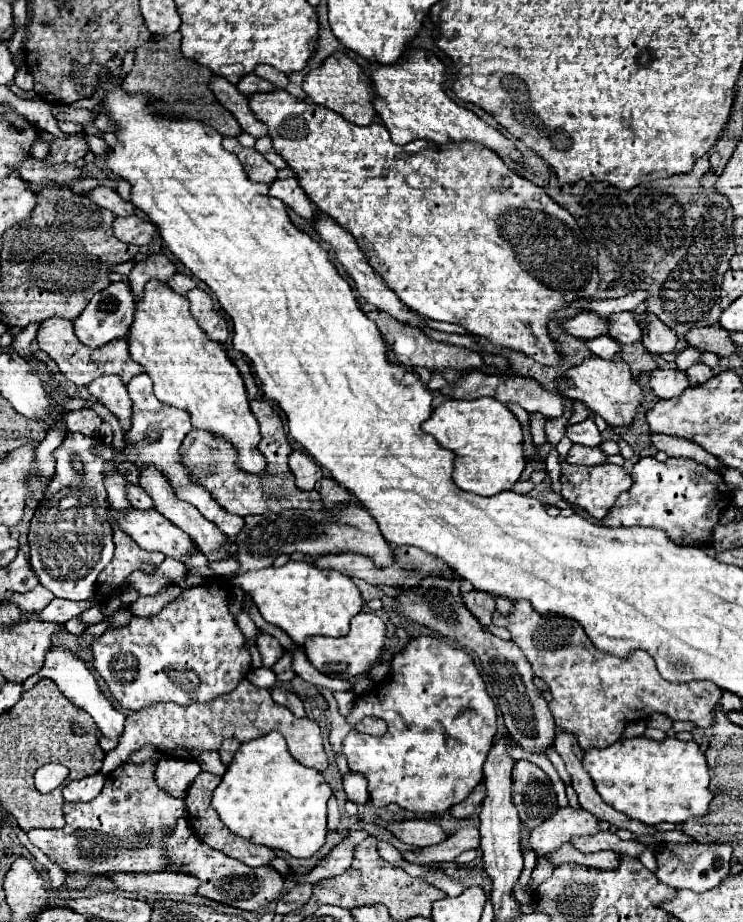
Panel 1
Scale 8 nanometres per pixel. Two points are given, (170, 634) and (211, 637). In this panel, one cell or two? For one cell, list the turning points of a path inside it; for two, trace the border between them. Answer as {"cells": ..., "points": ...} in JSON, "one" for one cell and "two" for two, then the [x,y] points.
{"cells":"one","points":[[209,638]]}

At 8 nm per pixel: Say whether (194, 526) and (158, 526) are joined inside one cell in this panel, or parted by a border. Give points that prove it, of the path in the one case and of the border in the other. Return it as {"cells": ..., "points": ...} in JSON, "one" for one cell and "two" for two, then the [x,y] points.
{"cells":"two","points":[[153,508],[162,513],[167,520],[172,521],[176,527],[188,533],[194,540],[196,549],[204,553],[208,561],[216,562],[232,557]]}

